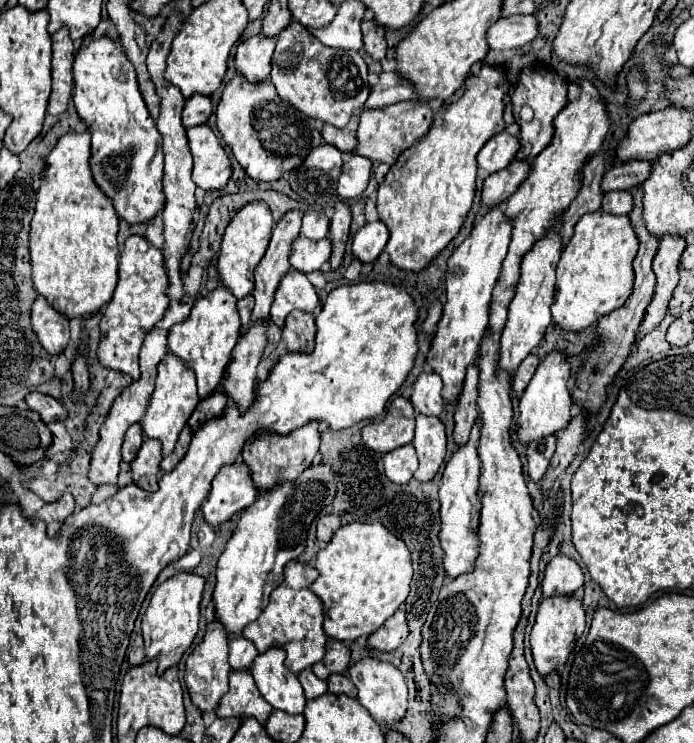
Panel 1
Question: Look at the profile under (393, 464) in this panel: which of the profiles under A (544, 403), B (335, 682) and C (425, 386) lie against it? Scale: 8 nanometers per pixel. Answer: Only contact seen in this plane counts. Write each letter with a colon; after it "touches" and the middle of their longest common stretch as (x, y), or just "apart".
A: apart
B: apart
C: apart

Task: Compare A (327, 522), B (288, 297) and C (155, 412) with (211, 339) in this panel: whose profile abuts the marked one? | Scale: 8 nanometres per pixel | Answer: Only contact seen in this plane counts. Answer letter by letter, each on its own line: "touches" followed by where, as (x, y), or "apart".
A: apart
B: apart
C: touches (189, 367)

